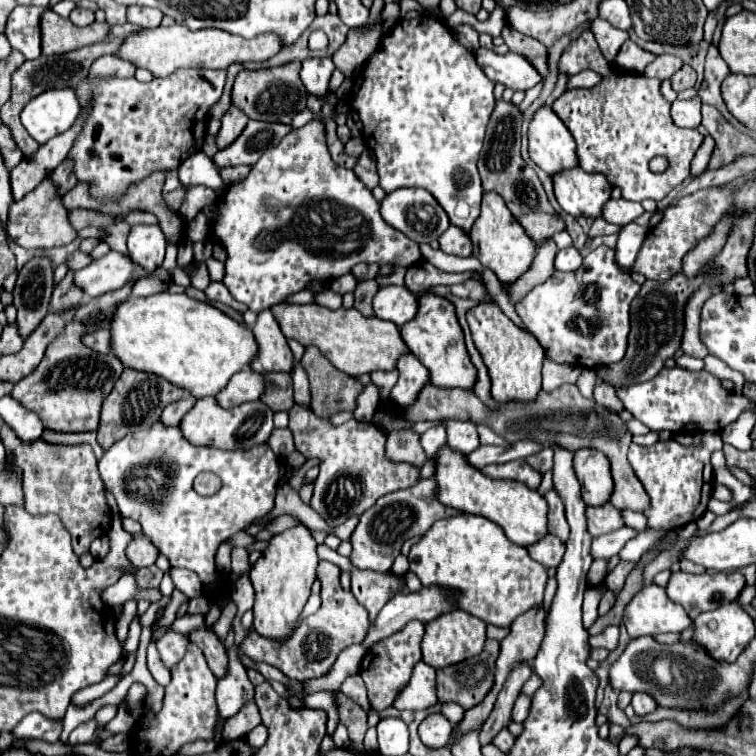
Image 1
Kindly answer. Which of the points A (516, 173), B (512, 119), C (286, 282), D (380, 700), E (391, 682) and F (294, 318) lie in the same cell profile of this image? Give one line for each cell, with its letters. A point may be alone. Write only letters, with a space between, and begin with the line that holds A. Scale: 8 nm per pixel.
A B
C
D E
F

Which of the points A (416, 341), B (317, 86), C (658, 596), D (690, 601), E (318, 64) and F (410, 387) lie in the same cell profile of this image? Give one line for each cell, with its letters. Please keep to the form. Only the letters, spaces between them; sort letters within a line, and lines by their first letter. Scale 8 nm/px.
A
B E
C
D
F

